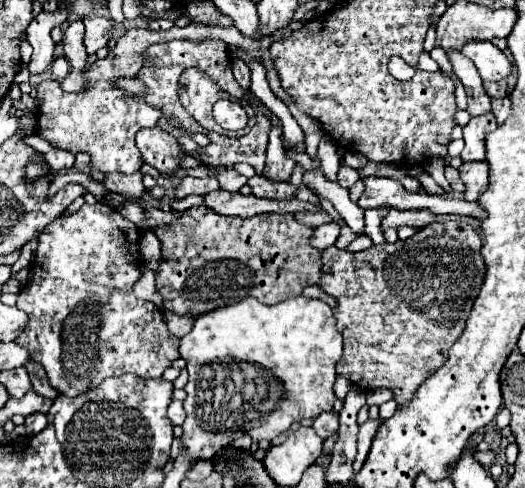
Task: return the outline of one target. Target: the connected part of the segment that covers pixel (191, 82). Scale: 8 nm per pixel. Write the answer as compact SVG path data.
M186 69L180 77L180 87L178 87L178 95L180 95L180 103L184 105L184 109L208 131L216 131L220 135L228 135L228 137L240 137L246 135L250 131L250 127L254 125L254 111L250 107L248 109L248 125L242 131L226 131L222 129L214 117L212 117L212 105L220 99L226 99L228 95L202 71L198 69Z

